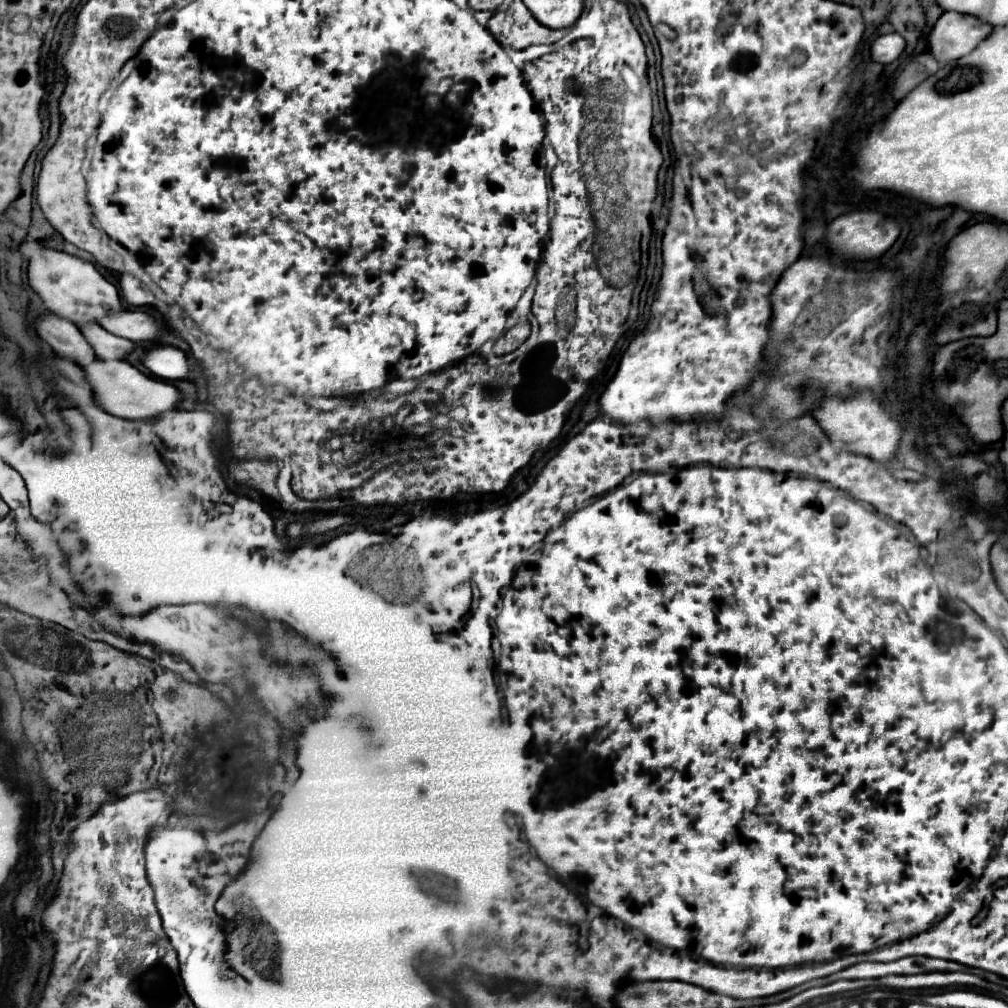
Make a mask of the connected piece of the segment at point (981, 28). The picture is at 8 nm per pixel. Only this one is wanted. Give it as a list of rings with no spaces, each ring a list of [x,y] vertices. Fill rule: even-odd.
[[[951,11],[943,13],[927,35],[929,53],[939,63],[955,61],[971,53],[991,33],[991,29],[993,27],[973,15],[961,15]]]

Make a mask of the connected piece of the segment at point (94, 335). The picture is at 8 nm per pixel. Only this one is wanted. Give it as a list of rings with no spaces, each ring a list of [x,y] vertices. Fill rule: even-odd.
[[[83,325],[83,329],[79,331],[83,333],[83,337],[87,337],[87,341],[91,341],[91,347],[95,349],[99,359],[125,359],[125,355],[135,351],[135,343],[107,333],[101,325]]]

